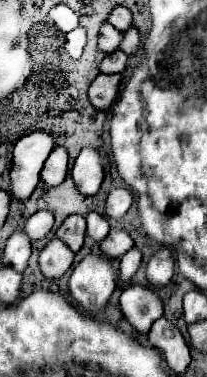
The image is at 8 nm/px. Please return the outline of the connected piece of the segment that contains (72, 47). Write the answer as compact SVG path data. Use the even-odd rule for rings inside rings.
M81 25L65 35L65 49L67 49L67 53L69 53L73 59L79 59L79 57L81 57L85 43L87 43L87 31L85 31L85 27L81 27Z

